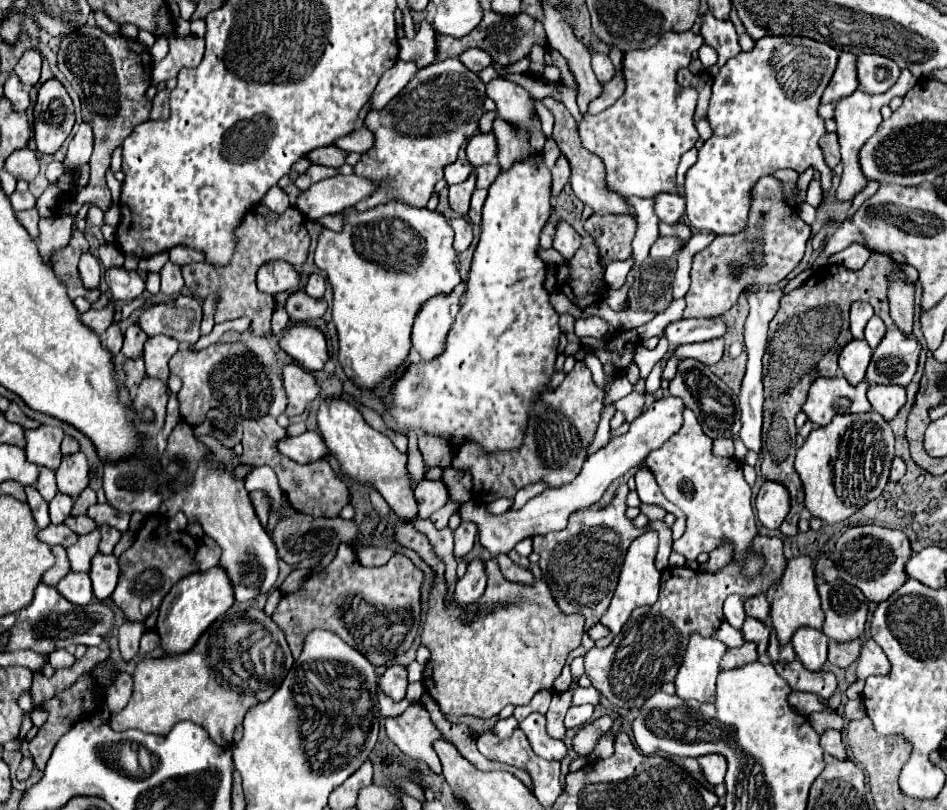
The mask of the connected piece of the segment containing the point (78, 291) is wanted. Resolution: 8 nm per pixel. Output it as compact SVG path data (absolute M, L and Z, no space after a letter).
M75 230L69 246L53 254L53 258L51 258L53 266L51 268L57 274L57 278L67 286L67 294L69 294L71 300L75 300L77 296L83 296L89 302L95 302L99 298L99 292L83 288L81 276L77 272L77 262L81 258L81 254L87 252L87 250L89 250L89 242L85 240L85 236L81 232Z

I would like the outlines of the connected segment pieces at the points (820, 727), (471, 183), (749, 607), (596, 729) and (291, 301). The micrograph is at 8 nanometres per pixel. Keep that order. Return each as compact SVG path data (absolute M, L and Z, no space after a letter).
M813 712L808 716L814 730L821 735L825 730L834 729L841 731L844 726L844 718L837 712Z
M473 170L463 184L449 186L449 204L451 204L451 208L453 208L455 212L459 212L461 216L467 216L469 200L471 200L471 194L473 194L473 190L475 190L475 180L477 180L477 172Z
M759 594L759 596L753 596L753 598L747 598L745 600L745 614L747 616L753 616L761 622L767 620L769 616L769 602L767 602L767 596L765 594Z
M603 716L603 718L599 718L599 720L593 720L593 722L585 724L585 726L577 732L577 736L573 738L573 748L577 750L577 754L587 756L587 754L595 748L595 744L599 742L599 738L611 728L611 724L613 724L611 716Z
M301 290L301 292L295 292L295 294L291 294L287 298L285 310L291 316L291 320L295 320L295 322L307 322L307 320L321 318L325 314L325 310L327 310L327 302L323 298L315 300L315 298L307 296Z

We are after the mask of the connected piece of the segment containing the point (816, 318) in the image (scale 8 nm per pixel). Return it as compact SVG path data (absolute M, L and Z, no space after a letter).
M873 252L867 264L861 270L849 270L843 264L829 264L817 268L811 278L797 290L783 296L781 306L775 318L769 324L771 344L763 364L767 364L767 380L765 380L765 406L763 406L763 460L761 474L767 480L779 482L787 486L791 492L791 512L787 520L781 524L781 532L785 536L795 536L799 532L799 512L805 508L805 492L801 478L793 466L797 452L797 430L795 416L803 408L807 390L813 380L819 376L835 376L837 372L837 356L839 350L849 342L849 306L855 300L869 302L875 308L875 314L887 324L893 326L889 316L889 274L903 272L909 284L917 282L917 270L909 264L899 264L887 254Z

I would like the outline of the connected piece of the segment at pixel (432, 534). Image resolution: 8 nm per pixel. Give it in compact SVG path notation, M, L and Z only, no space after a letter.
M415 520L413 526L417 528L417 532L421 532L423 536L427 536L427 540L433 546L433 552L443 560L445 564L445 580L447 580L447 596L445 596L445 604L451 602L453 598L453 590L457 584L457 558L453 556L453 532L449 528L437 530L433 526L431 520Z

